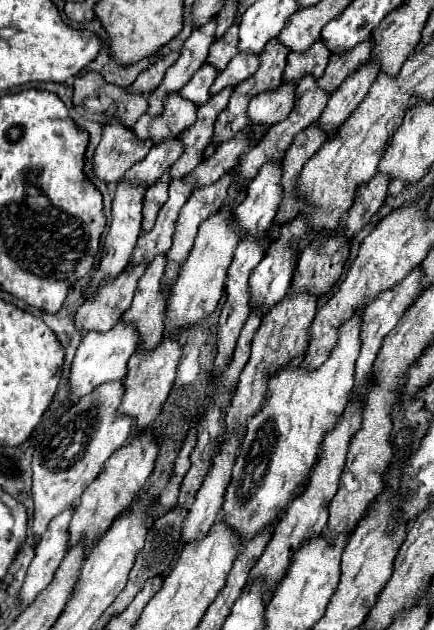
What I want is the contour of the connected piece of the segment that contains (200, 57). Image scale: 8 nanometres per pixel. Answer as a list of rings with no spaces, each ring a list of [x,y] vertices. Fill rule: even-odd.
[[[215,20],[193,30],[193,34],[187,38],[177,62],[167,70],[163,82],[155,88],[155,92],[149,94],[149,98],[147,98],[149,116],[159,116],[163,112],[167,96],[177,92],[179,88],[183,88],[191,80],[191,76],[205,64],[209,46],[213,44],[211,42],[213,34],[215,34]]]

